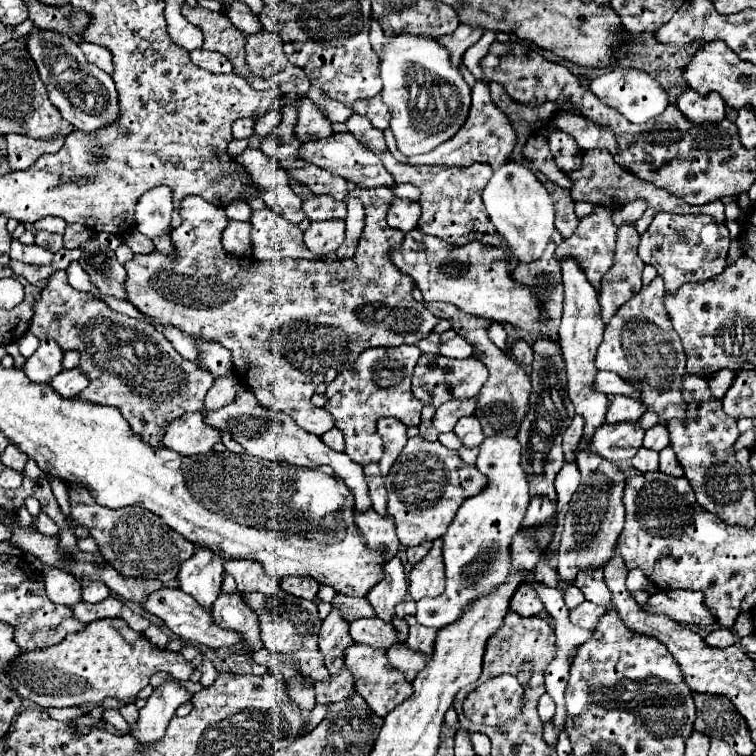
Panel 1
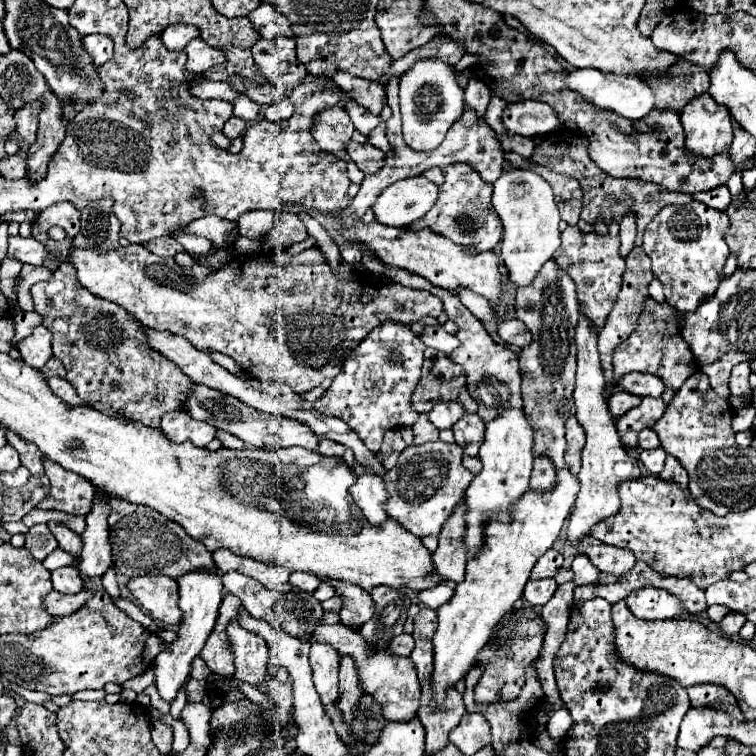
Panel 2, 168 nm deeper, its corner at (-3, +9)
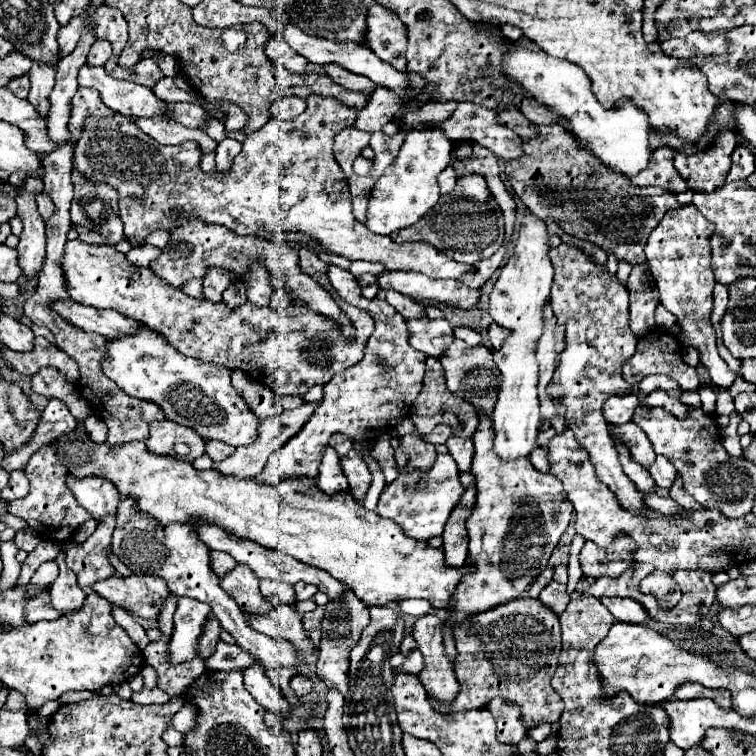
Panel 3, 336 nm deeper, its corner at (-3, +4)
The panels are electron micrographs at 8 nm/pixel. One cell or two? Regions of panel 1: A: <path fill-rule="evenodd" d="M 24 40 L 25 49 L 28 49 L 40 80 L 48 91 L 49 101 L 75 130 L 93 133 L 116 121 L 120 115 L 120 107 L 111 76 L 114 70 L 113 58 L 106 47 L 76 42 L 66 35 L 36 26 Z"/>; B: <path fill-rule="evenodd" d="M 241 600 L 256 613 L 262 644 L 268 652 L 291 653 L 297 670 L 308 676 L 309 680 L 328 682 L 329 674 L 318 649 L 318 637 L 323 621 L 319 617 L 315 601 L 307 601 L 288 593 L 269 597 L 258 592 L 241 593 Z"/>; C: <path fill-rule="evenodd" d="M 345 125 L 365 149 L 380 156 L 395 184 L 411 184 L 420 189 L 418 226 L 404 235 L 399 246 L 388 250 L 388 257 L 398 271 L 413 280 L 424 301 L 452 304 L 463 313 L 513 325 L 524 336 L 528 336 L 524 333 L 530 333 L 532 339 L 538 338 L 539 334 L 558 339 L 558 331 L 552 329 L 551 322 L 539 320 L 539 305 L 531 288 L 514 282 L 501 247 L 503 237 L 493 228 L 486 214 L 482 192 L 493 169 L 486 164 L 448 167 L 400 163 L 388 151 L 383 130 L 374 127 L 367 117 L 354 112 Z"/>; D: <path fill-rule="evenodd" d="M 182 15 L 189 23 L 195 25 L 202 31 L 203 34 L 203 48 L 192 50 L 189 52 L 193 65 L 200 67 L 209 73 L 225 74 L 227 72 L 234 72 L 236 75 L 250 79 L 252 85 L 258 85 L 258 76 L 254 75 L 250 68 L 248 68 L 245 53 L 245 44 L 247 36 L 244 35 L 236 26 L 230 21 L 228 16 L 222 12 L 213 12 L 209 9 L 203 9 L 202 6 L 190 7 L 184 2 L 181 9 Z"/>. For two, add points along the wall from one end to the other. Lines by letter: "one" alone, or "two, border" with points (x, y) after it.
A: two, border (79, 42), (78, 46), (83, 54), (93, 64), (110, 74)
B: one
C: two, border (417, 227), (426, 234), (455, 245), (478, 240), (484, 244), (500, 246)
D: two, border (202, 48), (223, 54), (232, 65), (233, 71)

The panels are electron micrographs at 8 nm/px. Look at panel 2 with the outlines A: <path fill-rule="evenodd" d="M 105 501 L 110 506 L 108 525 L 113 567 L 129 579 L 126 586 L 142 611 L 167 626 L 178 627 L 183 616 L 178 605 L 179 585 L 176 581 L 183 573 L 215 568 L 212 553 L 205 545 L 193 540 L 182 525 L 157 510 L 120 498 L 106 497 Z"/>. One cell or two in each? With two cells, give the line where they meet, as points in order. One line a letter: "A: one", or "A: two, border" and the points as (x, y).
A: two, border (129, 579), (139, 575), (164, 574), (176, 580)

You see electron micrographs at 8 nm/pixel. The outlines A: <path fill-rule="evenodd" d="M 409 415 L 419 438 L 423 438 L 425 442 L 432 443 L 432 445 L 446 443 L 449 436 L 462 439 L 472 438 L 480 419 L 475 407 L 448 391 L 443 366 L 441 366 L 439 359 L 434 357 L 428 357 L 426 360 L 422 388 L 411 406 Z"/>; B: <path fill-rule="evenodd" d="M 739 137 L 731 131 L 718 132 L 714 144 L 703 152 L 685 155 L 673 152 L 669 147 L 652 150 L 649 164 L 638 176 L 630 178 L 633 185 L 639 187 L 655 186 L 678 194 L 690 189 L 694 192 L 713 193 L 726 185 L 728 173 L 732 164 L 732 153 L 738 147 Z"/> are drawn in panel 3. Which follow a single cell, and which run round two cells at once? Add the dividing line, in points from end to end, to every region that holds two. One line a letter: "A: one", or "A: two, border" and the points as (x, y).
A: two, border (417, 433), (427, 433), (437, 424), (444, 423), (450, 427), (452, 435)
B: two, border (675, 152), (673, 166), (688, 188)

